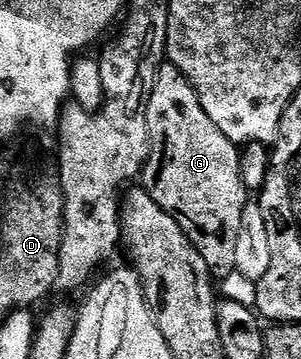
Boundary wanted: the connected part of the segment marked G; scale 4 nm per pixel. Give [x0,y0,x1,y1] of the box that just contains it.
[144,63,248,278]

